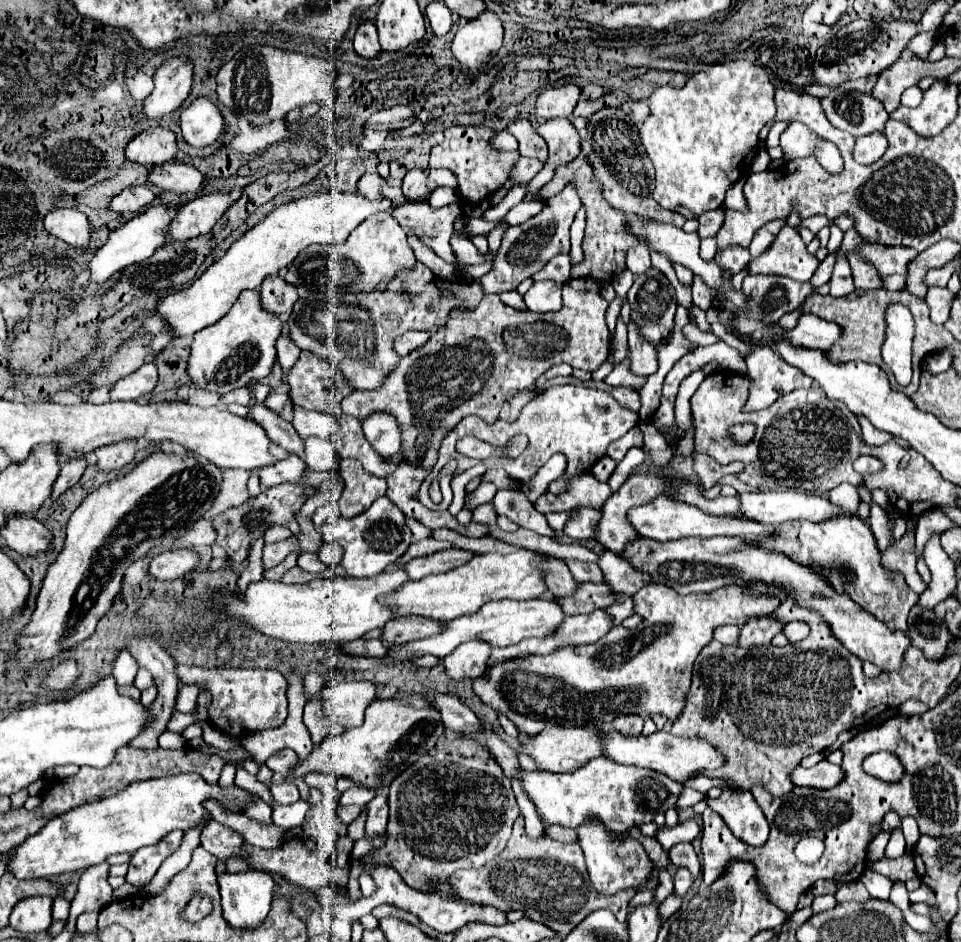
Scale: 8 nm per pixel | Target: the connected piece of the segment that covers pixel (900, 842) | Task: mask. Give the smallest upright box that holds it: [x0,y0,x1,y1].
[886,830,906,858]

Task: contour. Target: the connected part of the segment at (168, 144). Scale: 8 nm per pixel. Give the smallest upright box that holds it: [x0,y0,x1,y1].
[126,128,176,168]

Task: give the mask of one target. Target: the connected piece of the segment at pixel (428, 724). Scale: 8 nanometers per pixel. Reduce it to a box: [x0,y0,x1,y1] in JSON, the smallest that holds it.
[290,698,444,790]

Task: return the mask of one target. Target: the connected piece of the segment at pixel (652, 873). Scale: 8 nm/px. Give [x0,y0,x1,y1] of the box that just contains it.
[578,820,660,894]

